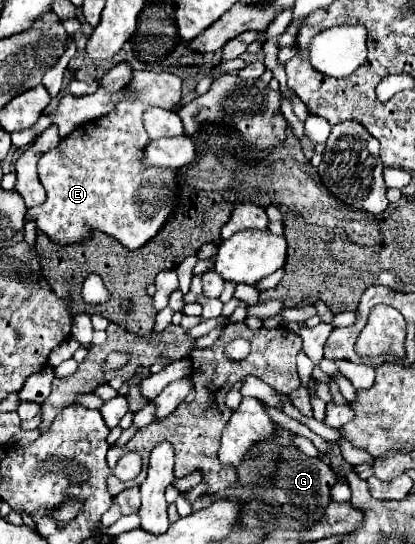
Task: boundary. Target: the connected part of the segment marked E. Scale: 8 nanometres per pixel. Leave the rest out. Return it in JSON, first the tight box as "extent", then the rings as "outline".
{"extent":[27,71,181,249],"outline":[[[135,71],[131,87],[139,87],[139,97],[131,103],[123,99],[119,107],[111,115],[105,115],[103,119],[89,121],[83,127],[77,127],[67,139],[61,139],[61,143],[47,151],[39,159],[39,179],[47,191],[47,201],[39,207],[33,207],[27,211],[27,219],[37,221],[37,229],[47,233],[53,241],[67,245],[67,243],[79,243],[87,239],[87,235],[93,229],[99,229],[127,249],[139,249],[145,245],[169,219],[171,211],[177,205],[177,181],[175,181],[175,169],[153,169],[143,167],[141,163],[141,151],[149,141],[149,135],[143,127],[141,115],[147,107],[163,107],[173,109],[181,101],[181,79],[171,73],[153,73],[153,71]]]}

